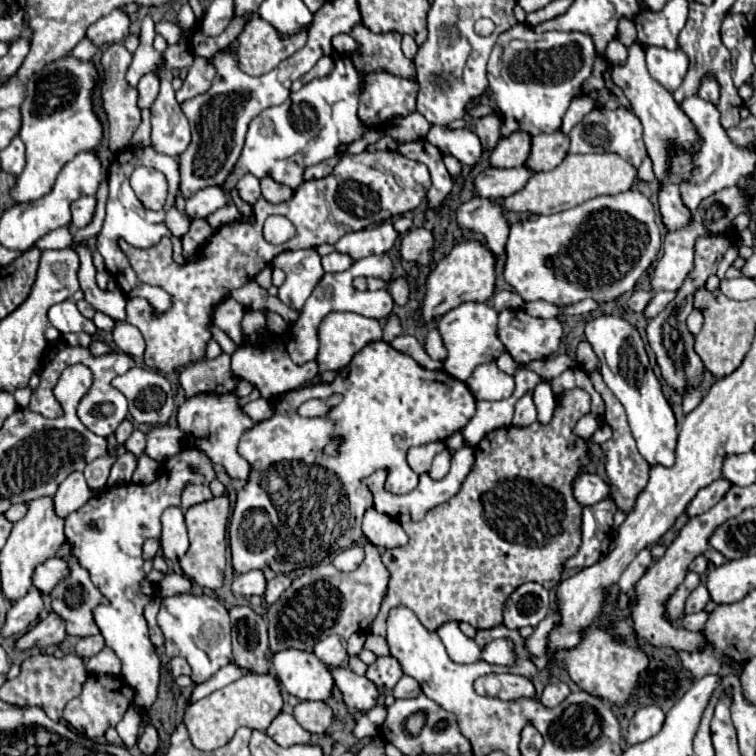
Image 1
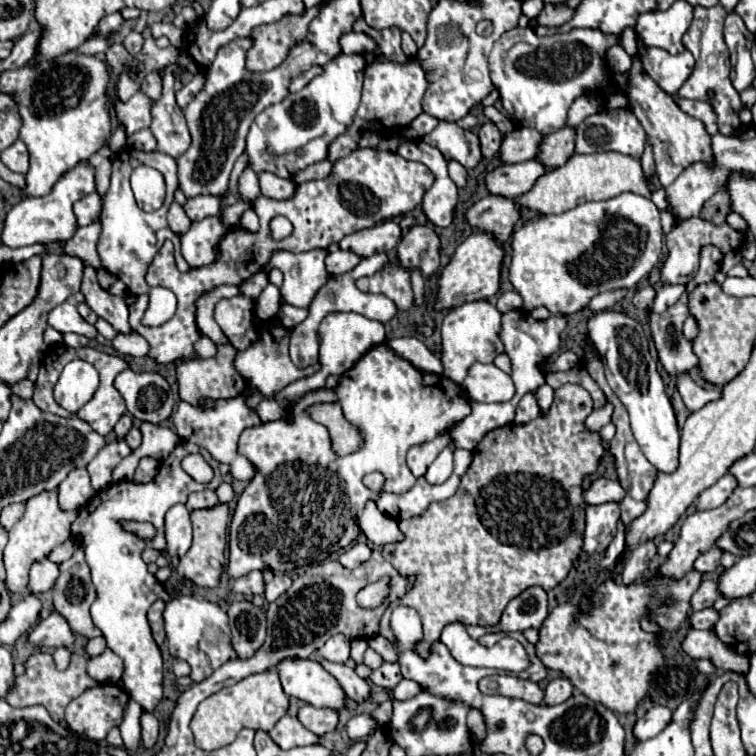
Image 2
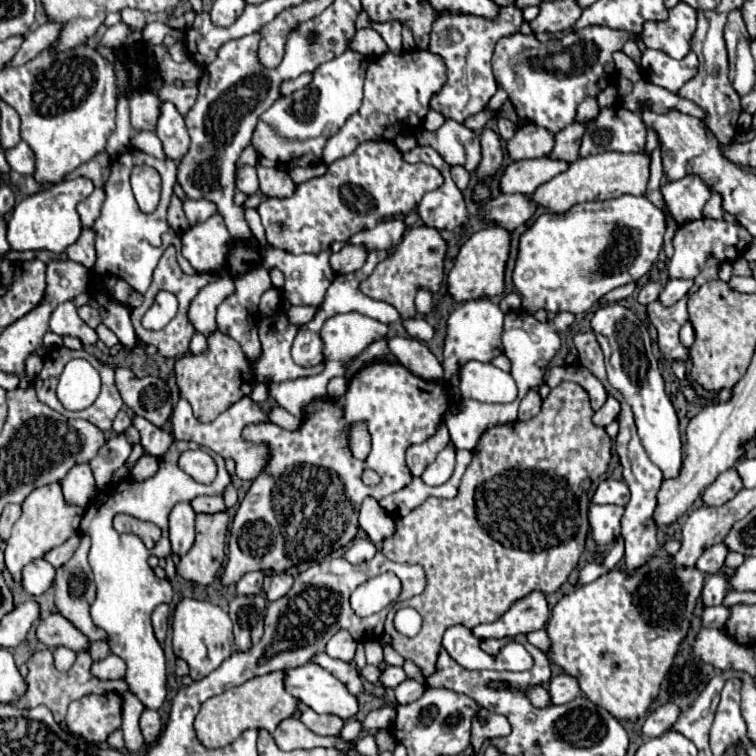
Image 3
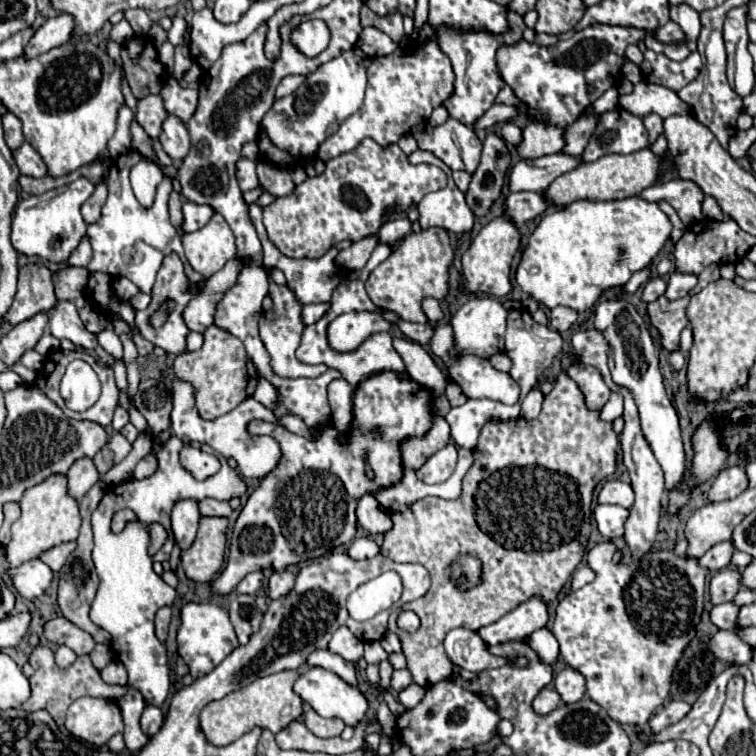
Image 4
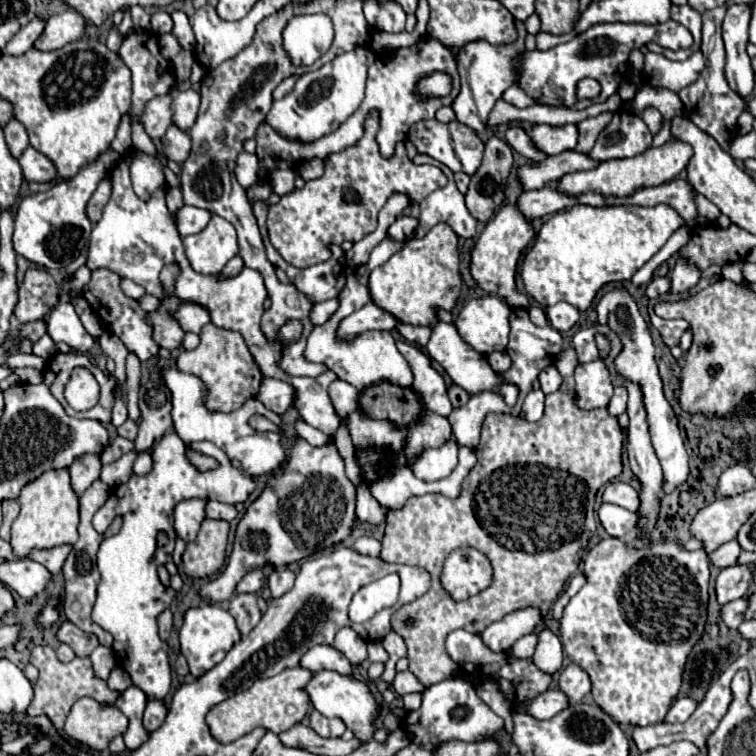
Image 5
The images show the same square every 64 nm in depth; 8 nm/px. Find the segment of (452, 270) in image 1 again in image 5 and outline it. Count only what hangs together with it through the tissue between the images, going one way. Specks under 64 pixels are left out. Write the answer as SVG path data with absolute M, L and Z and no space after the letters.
M504 204L498 214L486 224L484 232L478 236L474 252L472 252L472 276L478 282L478 286L486 292L498 294L506 300L510 308L528 308L528 298L516 290L516 268L518 260L528 248L528 244L534 240L536 230L530 224L530 220L516 208L516 204Z

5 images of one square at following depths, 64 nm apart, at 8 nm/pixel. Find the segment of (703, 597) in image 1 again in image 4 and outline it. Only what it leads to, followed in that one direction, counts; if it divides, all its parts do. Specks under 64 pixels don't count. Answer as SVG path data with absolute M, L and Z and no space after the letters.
M722 568L720 572L714 574L710 582L710 594L712 594L712 604L724 604L734 600L734 596L740 592L742 572L736 568Z

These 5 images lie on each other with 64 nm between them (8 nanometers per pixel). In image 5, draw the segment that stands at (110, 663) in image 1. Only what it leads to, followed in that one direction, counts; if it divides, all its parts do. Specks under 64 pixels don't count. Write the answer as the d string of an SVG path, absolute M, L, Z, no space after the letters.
M120 666L114 668L112 674L110 674L110 678L108 678L108 688L116 690L116 692L124 692L124 690L128 690L130 686L132 686L132 680L130 680L128 672L124 672Z

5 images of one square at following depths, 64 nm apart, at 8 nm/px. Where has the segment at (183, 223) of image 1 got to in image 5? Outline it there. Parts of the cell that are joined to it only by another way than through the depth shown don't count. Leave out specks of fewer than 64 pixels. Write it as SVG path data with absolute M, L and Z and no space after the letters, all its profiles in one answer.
M168 188L168 194L166 194L166 204L168 204L168 210L170 210L172 214L174 214L178 208L182 208L182 206L184 206L180 188Z

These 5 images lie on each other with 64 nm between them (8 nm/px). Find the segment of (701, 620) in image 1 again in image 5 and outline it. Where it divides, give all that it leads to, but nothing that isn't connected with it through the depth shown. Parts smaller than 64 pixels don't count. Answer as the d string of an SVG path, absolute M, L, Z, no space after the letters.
M748 596L724 604L722 606L722 622L728 628L738 628L744 622L744 612L748 610L748 604L750 604L750 598Z

